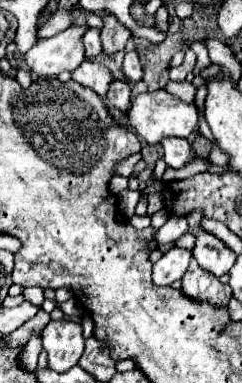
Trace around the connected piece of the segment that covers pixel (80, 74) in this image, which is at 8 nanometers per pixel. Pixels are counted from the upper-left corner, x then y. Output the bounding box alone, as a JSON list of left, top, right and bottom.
[73,60,113,96]

